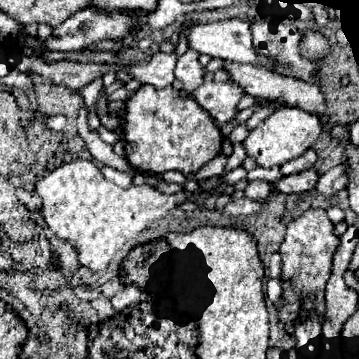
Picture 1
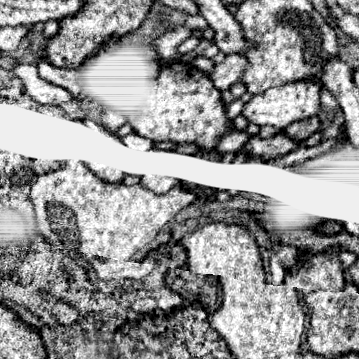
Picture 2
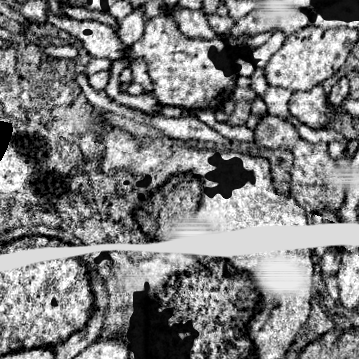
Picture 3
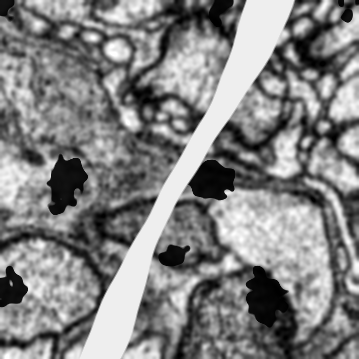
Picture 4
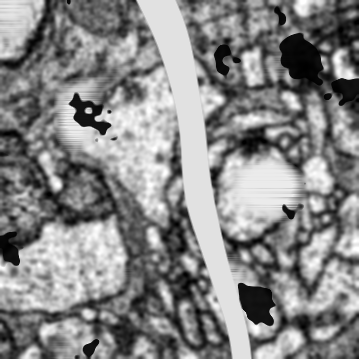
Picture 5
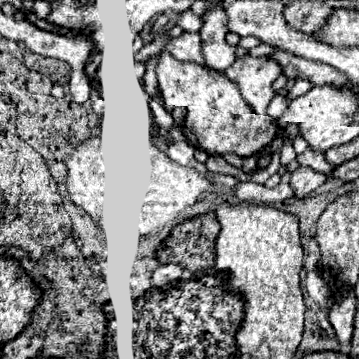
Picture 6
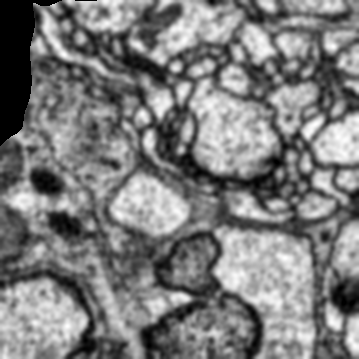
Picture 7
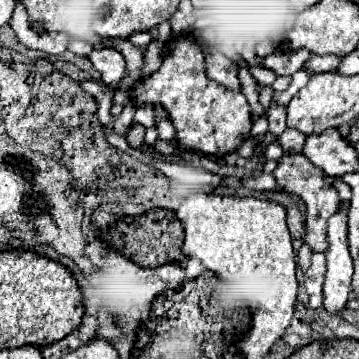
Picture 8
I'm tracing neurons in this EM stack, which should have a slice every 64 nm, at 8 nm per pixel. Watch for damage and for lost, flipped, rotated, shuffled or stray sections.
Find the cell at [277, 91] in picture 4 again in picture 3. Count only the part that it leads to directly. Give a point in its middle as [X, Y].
[195, 25]

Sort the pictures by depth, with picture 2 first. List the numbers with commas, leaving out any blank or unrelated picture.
2, 5, 1, 6, 7, 3, 8, 4

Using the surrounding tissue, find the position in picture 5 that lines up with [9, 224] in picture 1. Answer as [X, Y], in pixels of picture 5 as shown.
[120, 48]

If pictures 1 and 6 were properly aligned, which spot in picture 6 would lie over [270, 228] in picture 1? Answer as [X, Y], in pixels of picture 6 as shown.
[308, 215]

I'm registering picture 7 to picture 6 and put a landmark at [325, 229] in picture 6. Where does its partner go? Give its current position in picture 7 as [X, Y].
[341, 254]

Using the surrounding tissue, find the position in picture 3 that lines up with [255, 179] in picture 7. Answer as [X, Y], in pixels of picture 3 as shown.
[208, 107]

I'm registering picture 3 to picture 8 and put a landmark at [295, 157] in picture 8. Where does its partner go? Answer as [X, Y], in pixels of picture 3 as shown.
[280, 111]

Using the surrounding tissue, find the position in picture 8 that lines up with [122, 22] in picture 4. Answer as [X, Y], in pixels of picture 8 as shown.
[114, 31]

